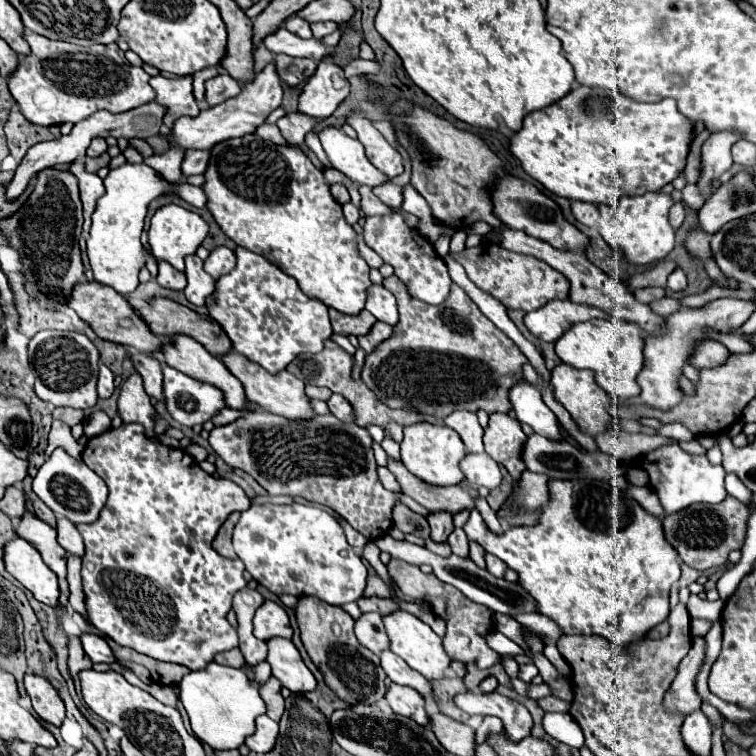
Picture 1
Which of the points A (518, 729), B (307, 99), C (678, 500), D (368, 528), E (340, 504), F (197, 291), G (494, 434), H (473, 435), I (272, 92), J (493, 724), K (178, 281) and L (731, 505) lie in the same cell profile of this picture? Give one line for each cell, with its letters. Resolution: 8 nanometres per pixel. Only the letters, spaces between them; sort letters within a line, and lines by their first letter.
A
B
C
D E
F
G
H
I
J
K
L

